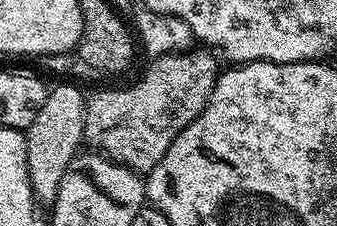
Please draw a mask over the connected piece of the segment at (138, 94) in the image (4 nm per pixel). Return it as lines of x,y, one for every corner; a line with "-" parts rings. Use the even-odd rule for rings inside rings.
195,47
181,53
167,53
156,57
150,62
151,66
140,75
139,81
127,85
124,89
103,89
86,98
85,119
83,120
83,140
92,150
102,151
112,161
127,165
140,175
150,173
153,167
169,151
173,139
201,115
207,105
209,95
215,86
215,79
220,72
220,58
206,47

